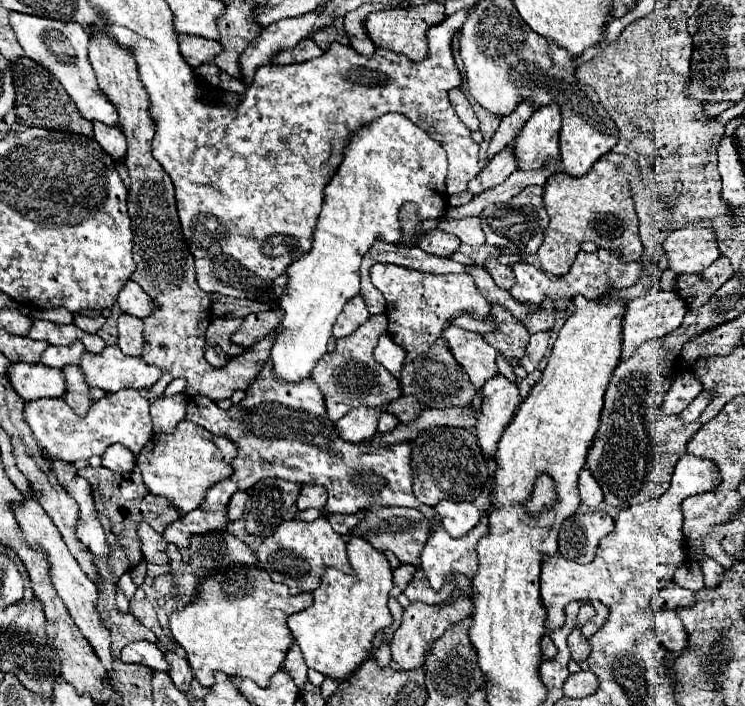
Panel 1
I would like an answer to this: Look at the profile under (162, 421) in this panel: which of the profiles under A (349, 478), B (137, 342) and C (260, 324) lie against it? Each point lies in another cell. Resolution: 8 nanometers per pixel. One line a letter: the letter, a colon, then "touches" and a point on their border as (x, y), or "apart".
A: touches (186, 408)
B: apart
C: apart

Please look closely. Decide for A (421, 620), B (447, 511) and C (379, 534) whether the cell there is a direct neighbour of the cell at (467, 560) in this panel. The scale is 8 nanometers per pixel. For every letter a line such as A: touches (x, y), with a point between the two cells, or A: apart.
A: touches (462, 575)
B: touches (460, 536)
C: touches (425, 544)

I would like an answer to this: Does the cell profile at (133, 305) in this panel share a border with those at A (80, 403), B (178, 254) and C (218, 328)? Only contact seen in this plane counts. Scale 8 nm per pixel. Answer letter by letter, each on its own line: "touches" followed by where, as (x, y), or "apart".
A: apart
B: touches (146, 294)
C: apart

